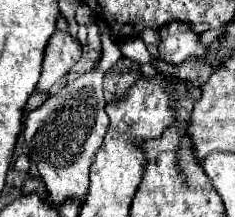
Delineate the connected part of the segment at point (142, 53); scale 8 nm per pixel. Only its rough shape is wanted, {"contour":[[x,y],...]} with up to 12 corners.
{"contour":[[139,37],[121,39],[122,54],[133,62],[150,63],[147,52]]}

